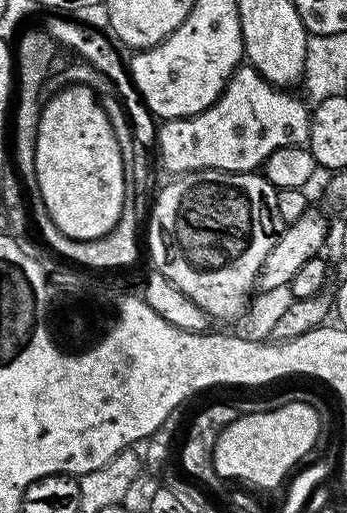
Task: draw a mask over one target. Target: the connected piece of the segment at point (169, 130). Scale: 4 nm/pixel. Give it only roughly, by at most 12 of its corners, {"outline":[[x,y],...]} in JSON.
{"outline":[[238,66],[203,112],[160,123],[170,175],[248,174],[309,140],[304,97]]}

